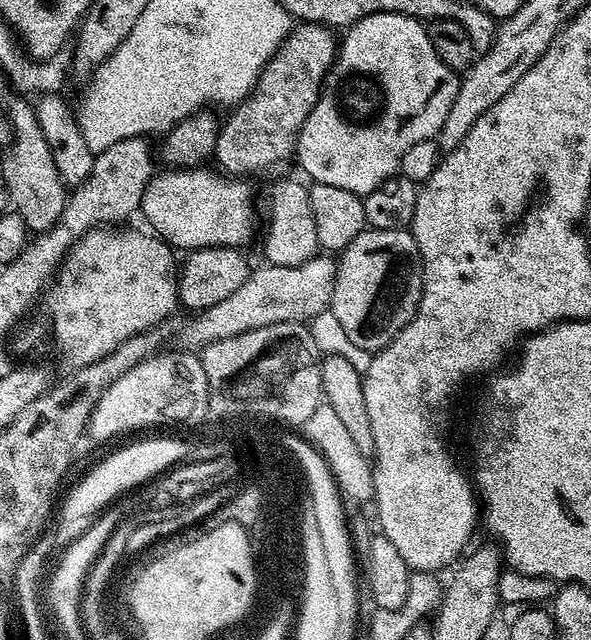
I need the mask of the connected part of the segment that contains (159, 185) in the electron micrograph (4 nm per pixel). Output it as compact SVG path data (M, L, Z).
M167 168L162 172L164 174L156 173L152 177L151 183L145 188L143 199L139 205L141 211L141 218L148 222L150 229L154 231L158 237L162 238L168 246L174 248L179 252L190 252L193 250L200 250L206 246L234 246L236 248L246 247L246 242L250 240L255 234L255 194L251 191L250 181L244 180L239 176L224 176L218 169L210 168L211 170L203 170L205 168Z

